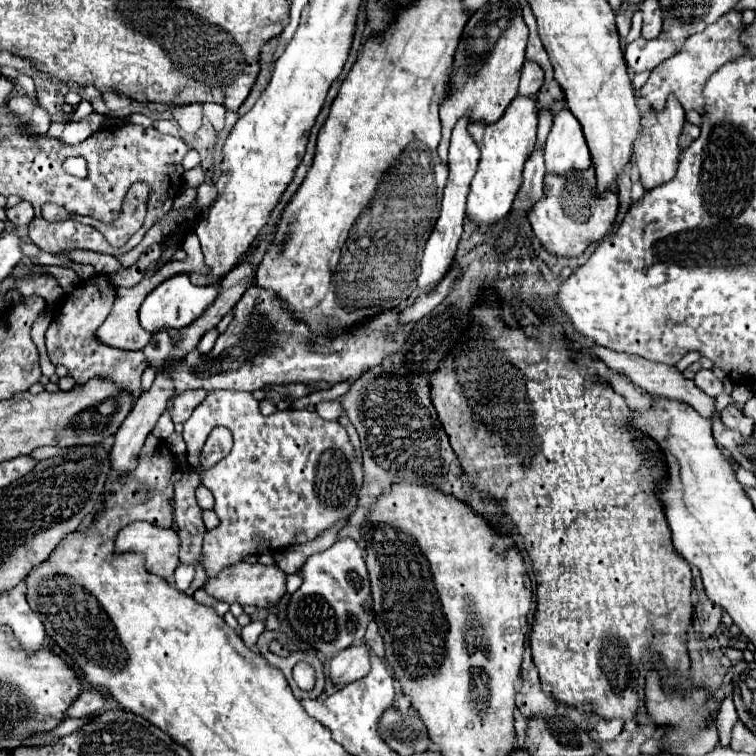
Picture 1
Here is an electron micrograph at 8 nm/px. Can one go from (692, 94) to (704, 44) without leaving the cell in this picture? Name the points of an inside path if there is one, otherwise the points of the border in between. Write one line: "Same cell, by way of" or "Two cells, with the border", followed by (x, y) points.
Same cell, by way of (687, 88)

